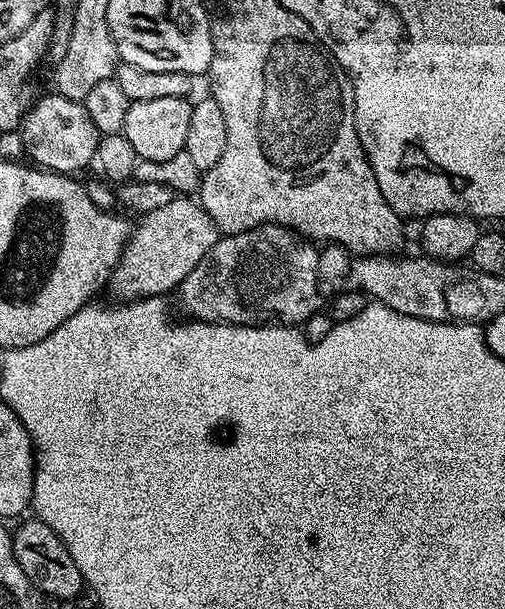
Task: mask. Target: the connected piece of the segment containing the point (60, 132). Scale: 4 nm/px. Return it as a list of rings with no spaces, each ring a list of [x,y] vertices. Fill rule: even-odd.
[[[58,93],[50,94],[36,102],[21,124],[23,147],[31,154],[30,162],[59,173],[75,173],[71,171],[92,166],[100,136],[89,122],[89,113],[82,102],[67,99]]]

